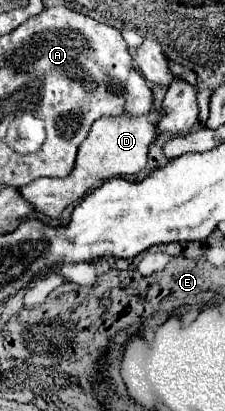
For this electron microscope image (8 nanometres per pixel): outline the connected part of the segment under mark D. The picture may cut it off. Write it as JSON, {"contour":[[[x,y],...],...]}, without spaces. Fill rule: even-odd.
{"contour":[[[151,111],[141,117],[121,115],[121,117],[113,117],[113,119],[111,117],[97,119],[91,125],[85,141],[79,145],[77,163],[75,163],[75,169],[71,171],[71,175],[67,175],[63,179],[47,179],[47,177],[37,179],[35,183],[29,183],[19,189],[21,197],[27,203],[31,203],[33,211],[37,211],[45,217],[51,217],[51,219],[59,219],[63,209],[81,201],[89,191],[97,189],[103,181],[107,181],[111,177],[139,173],[147,165],[147,151],[149,151],[149,145],[155,141],[159,117],[161,117],[161,111]]]}

